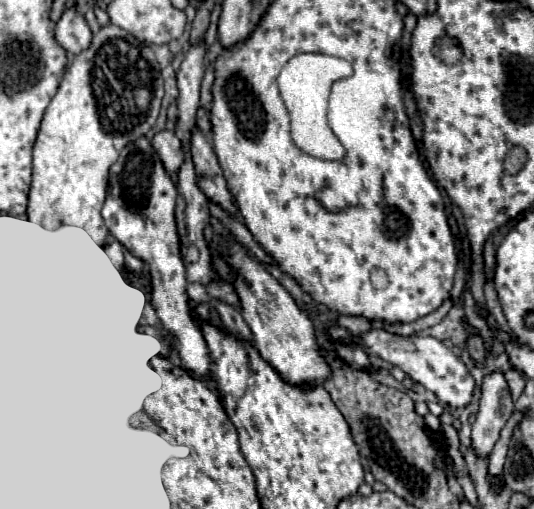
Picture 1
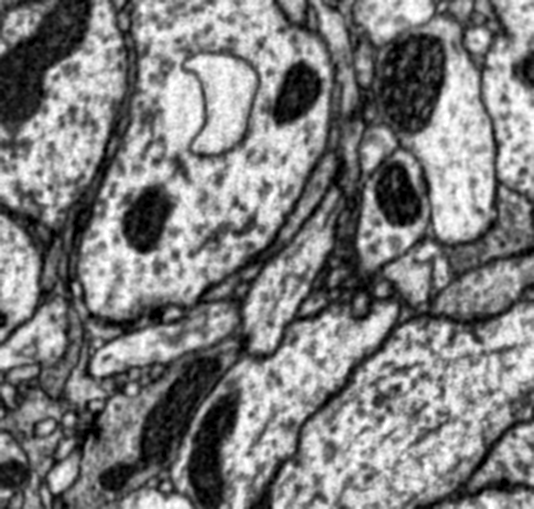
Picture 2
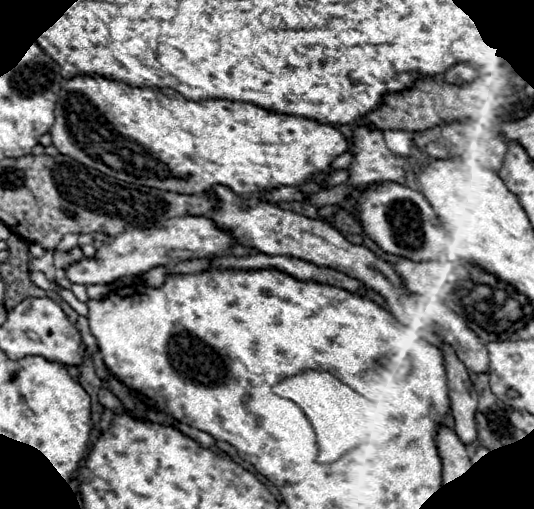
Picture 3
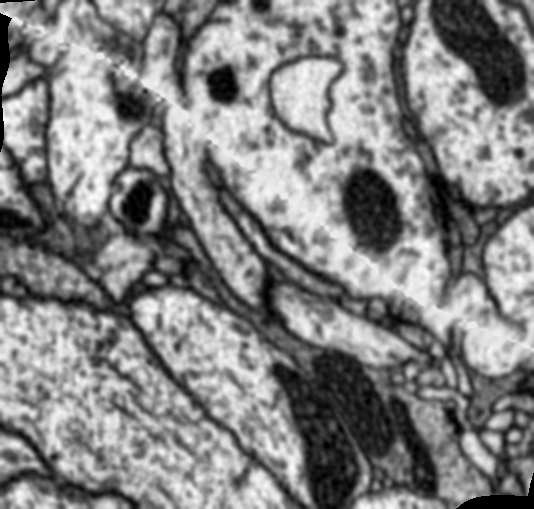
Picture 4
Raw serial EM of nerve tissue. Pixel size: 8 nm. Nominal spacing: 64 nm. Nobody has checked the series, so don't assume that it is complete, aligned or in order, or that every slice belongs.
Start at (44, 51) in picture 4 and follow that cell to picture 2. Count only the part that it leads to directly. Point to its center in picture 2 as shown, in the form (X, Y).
(477, 39)

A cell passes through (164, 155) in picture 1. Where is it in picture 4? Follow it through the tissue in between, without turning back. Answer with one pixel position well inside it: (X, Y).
(147, 149)

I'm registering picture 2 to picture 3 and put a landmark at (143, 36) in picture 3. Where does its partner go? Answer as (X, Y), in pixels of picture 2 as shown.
(305, 507)

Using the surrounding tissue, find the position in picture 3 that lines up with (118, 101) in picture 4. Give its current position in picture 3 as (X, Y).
(486, 279)

